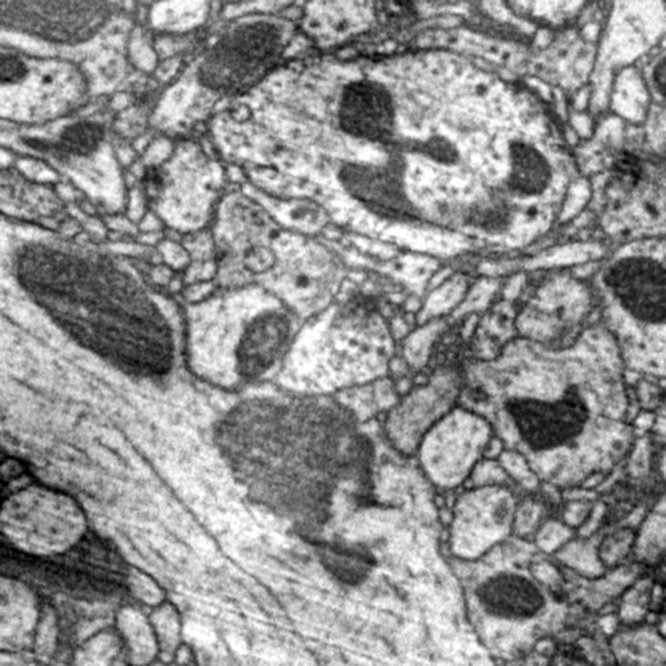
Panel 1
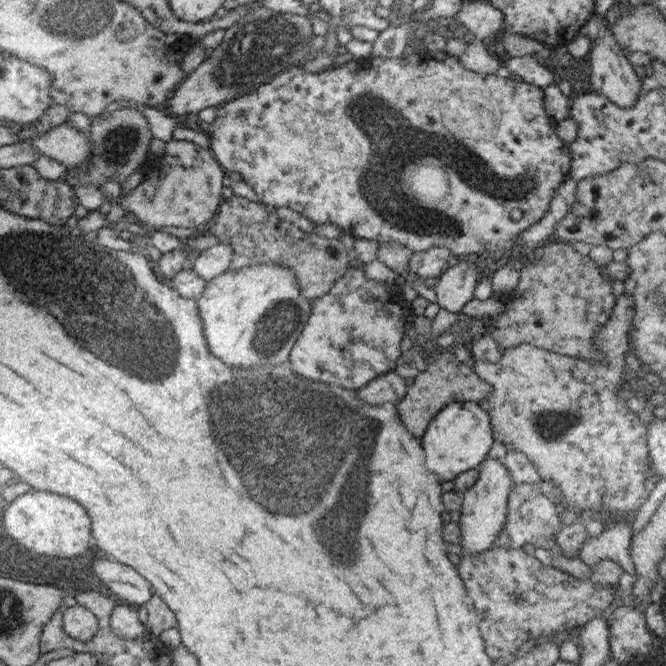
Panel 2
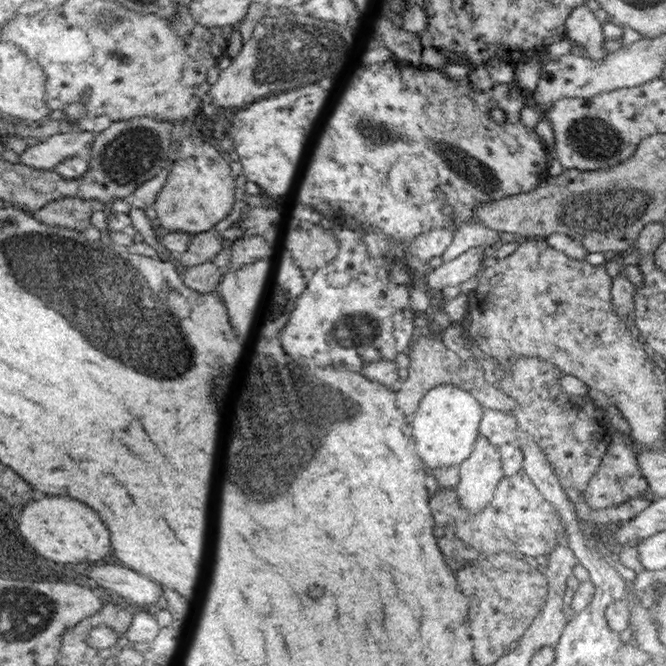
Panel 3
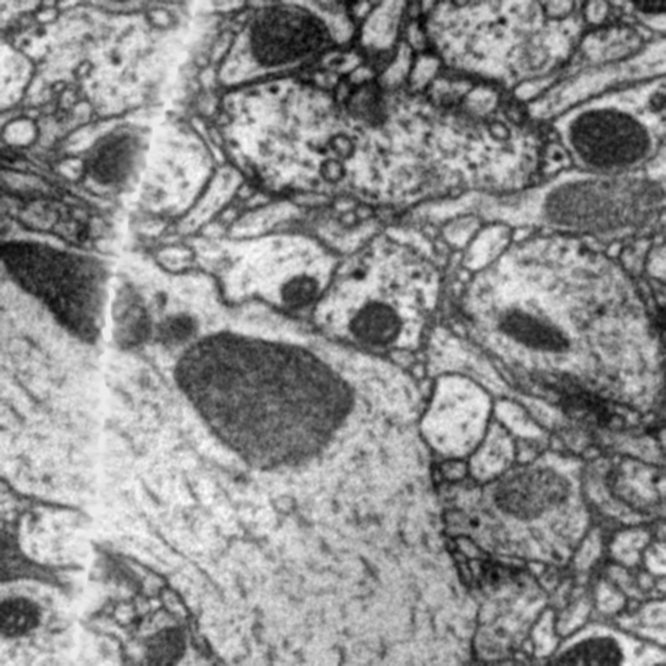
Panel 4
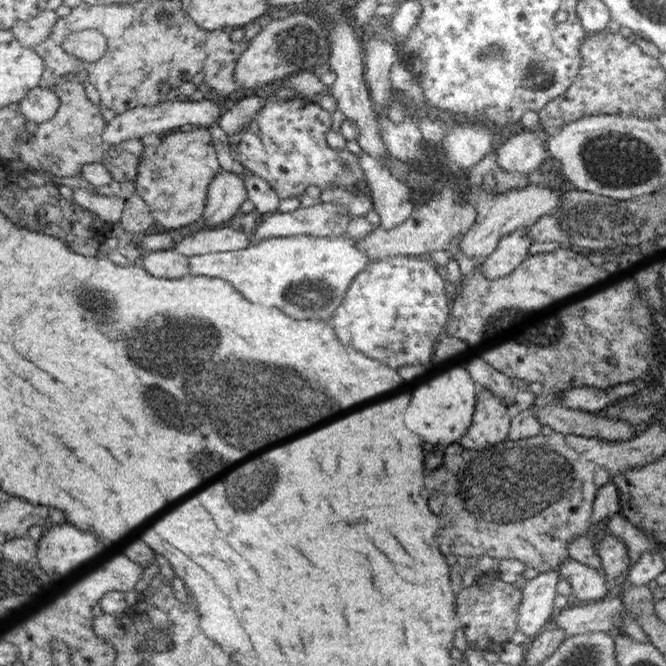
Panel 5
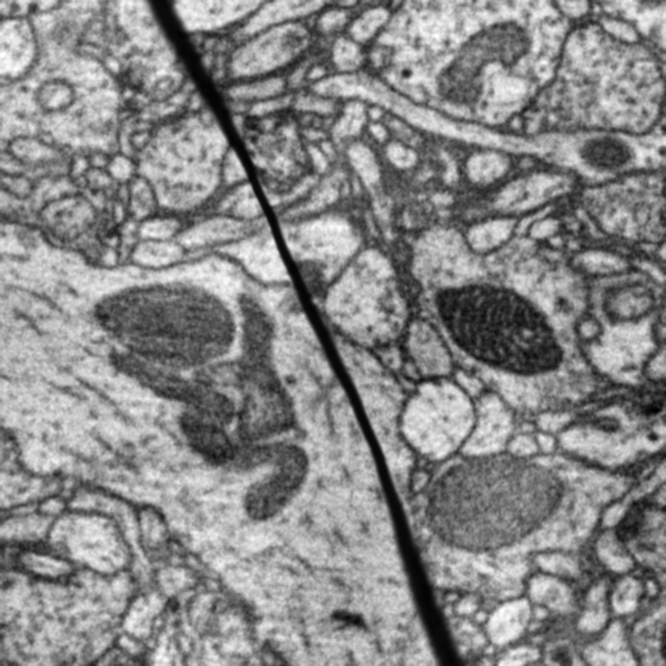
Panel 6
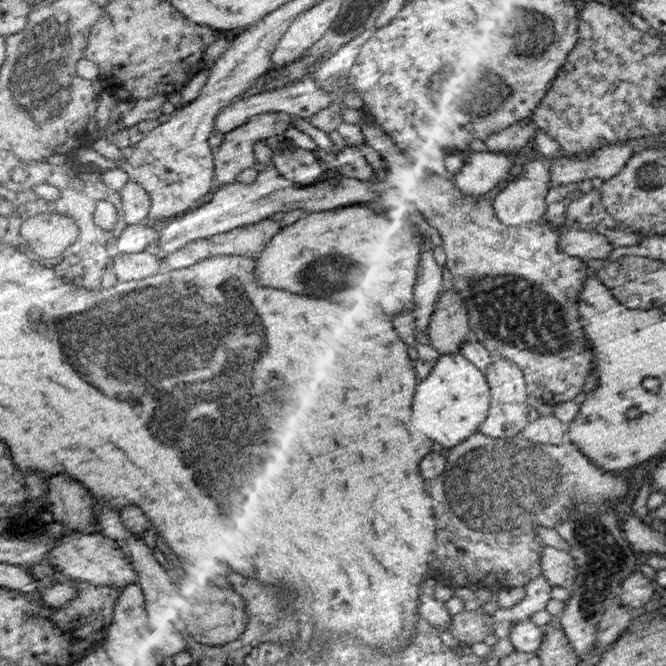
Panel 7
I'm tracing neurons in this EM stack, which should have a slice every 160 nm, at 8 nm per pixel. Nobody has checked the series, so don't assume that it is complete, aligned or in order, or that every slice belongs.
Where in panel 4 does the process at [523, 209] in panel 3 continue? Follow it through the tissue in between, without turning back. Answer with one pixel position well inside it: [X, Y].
[575, 202]

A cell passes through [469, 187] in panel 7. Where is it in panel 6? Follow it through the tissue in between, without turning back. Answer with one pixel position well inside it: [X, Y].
[483, 168]

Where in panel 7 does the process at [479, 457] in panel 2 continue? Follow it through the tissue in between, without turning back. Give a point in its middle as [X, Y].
[452, 406]

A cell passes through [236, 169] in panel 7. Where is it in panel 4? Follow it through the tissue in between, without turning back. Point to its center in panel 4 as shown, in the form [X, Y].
[221, 191]

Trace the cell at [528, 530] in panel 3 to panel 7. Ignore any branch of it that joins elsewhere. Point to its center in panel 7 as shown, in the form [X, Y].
[495, 492]

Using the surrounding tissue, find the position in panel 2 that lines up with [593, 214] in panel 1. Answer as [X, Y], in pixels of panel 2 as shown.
[593, 214]

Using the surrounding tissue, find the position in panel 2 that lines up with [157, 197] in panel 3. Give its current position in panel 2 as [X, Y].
[141, 192]

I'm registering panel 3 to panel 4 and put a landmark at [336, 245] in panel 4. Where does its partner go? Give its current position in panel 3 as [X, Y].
[317, 246]

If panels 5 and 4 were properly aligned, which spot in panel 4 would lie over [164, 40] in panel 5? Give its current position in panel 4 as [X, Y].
[163, 43]

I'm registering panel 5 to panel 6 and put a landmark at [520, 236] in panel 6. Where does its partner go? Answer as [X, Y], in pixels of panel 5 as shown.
[546, 243]

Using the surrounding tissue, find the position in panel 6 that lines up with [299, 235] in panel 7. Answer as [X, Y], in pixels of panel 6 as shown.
[291, 233]

